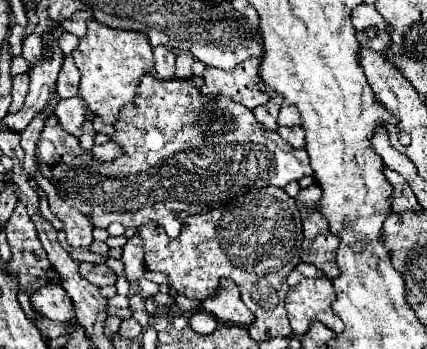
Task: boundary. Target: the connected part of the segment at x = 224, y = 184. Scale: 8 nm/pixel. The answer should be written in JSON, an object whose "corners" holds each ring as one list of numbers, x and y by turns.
{"corners":[[146,74,142,76,140,80,140,86,138,86,138,96,134,100,134,104,130,104,130,108,122,108,122,116,118,118,118,122,114,124,114,134,112,134,112,142,116,142,124,152,112,160,112,162,106,162,106,164,94,164,94,160,90,160,90,152,86,152,84,148,78,146,78,142,70,142,68,138,62,140,62,124,58,122,58,118,54,114,46,116,44,120,44,128,42,128,42,134,38,138,38,144,36,144,36,158,38,158,38,164,40,164,40,172,42,176,46,176,56,188,58,188,58,194,68,202,72,204,74,208,78,208,82,214,90,216,94,226,98,228,108,228,112,222,120,222,122,226,126,228,138,228,142,224,146,224,148,220,160,224,166,234,170,238,176,238,180,234,180,228,182,228,182,222,190,216,190,214,202,214,206,210,212,210,212,208,220,208,222,204,226,204,230,200,232,194,236,192,248,192,252,188,262,188,262,186,276,186,276,188,284,188,286,184,290,184,292,180,300,180,302,176,312,176,310,172,310,162,308,162,308,156,304,150,294,150,294,148,288,148,288,144,272,130,264,130,252,110,244,108,242,104,238,102,232,102,232,100,226,100,226,98,208,98,200,92,204,80,200,76,192,76,188,80,160,80,160,78,154,78,152,74]]}

